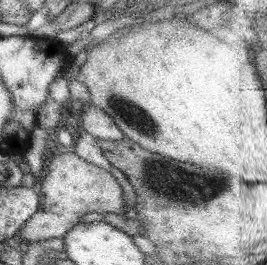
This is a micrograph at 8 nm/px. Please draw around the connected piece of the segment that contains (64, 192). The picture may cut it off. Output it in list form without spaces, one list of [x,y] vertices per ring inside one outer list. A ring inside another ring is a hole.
[[[60,148],[46,160],[47,173],[40,181],[36,212],[20,227],[25,243],[61,239],[85,213],[124,213],[121,187],[108,171],[77,157],[71,148]]]

